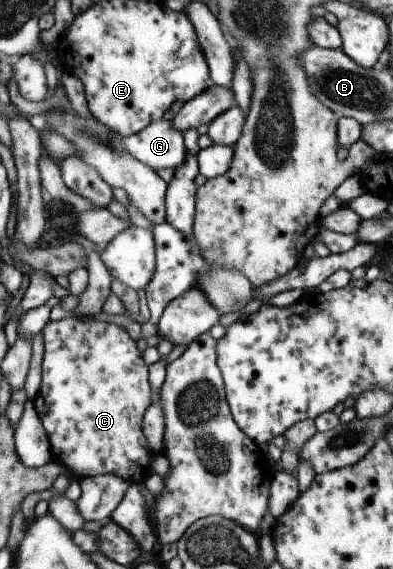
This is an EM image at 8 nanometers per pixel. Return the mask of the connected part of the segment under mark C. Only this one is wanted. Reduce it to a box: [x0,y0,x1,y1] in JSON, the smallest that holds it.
[34,317,154,484]

